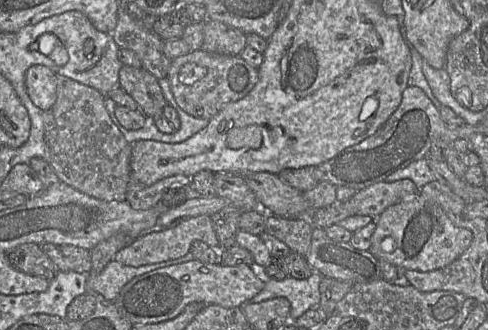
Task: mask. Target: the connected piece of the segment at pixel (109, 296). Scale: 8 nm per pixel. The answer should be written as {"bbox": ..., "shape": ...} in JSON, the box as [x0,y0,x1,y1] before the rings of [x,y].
{"bbox":[86,251,196,302],"shape":[[[190,251],[185,256],[178,259],[139,267],[127,266],[113,259],[105,266],[99,275],[94,278],[88,277],[86,293],[93,295],[99,294],[106,300],[114,302],[122,288],[133,278],[160,268],[170,267],[192,260],[196,260],[196,258]]]}

